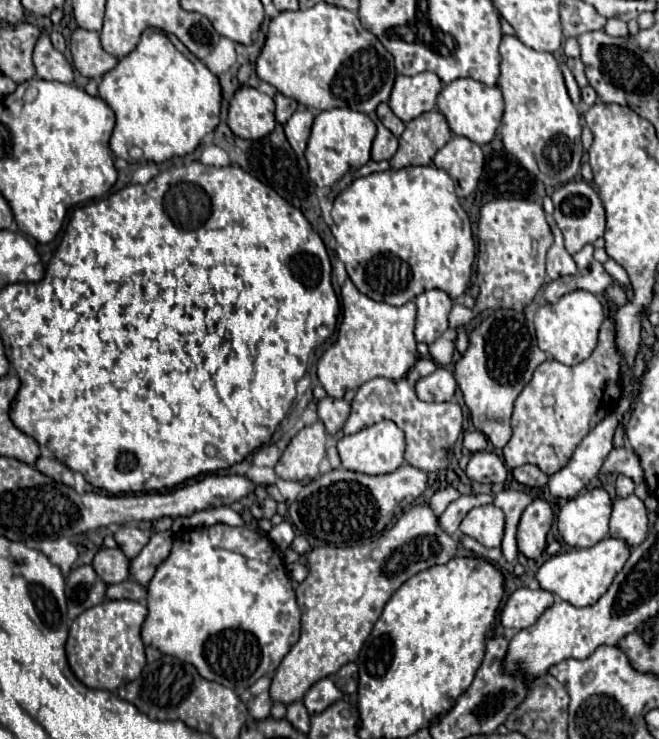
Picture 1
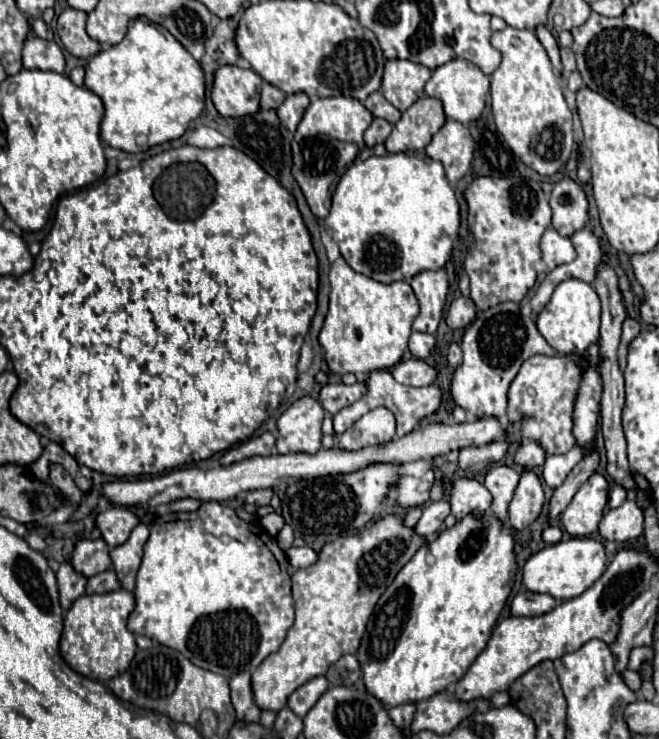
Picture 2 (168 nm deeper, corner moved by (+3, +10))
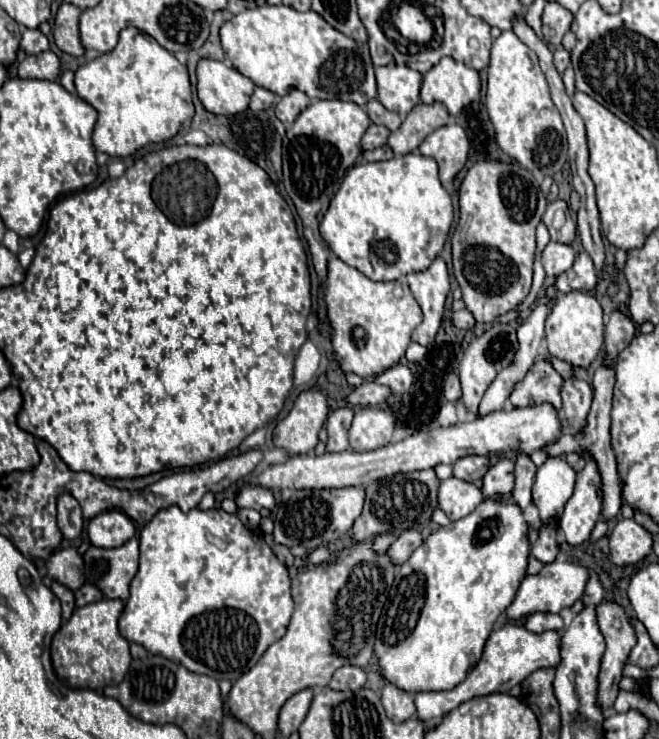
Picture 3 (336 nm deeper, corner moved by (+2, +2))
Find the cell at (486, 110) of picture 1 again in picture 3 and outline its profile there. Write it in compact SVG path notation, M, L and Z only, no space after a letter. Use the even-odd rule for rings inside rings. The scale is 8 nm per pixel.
M444 57L434 65L422 81L420 99L424 103L440 101L452 117L458 117L464 107L480 99L480 75L452 57Z

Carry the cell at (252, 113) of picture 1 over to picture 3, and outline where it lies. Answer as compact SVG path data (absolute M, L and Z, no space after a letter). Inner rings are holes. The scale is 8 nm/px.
M200 59L198 63L198 99L214 115L242 113L250 105L254 83L236 69L228 69L222 61Z

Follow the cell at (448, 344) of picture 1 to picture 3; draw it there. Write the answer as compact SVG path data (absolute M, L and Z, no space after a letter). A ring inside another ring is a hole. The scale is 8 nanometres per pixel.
M460 309L460 311L454 311L452 323L454 323L454 327L458 327L458 329L472 329L476 321L474 321L474 317L472 317L472 313L470 313L468 309Z

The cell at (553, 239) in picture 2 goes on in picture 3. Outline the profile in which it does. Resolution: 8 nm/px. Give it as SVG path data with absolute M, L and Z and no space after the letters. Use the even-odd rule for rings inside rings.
M550 241L542 251L542 265L546 269L546 275L556 277L568 271L574 265L574 259L576 259L576 251L572 249L572 245Z

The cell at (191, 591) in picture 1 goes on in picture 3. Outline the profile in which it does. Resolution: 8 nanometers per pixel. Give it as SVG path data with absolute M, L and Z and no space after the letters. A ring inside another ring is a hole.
M172 505L170 509L164 509L160 513L154 515L154 519L142 529L140 533L140 569L136 573L136 577L132 579L130 585L130 597L126 601L124 613L120 617L120 633L124 639L128 639L130 643L138 643L144 649L148 649L154 655L162 655L174 663L184 665L186 669L190 669L192 673L202 673L208 677L214 677L216 681L228 679L228 681L236 681L238 677L242 677L246 671L250 671L258 659L262 657L262 653L274 643L280 641L286 633L286 627L290 623L290 617L294 613L294 601L290 595L290 577L288 577L288 569L284 563L278 561L276 553L272 551L272 547L258 537L252 529L248 529L236 515L226 513L224 509L208 509L208 511L200 511L200 509L190 509L188 513L182 513L176 505Z

